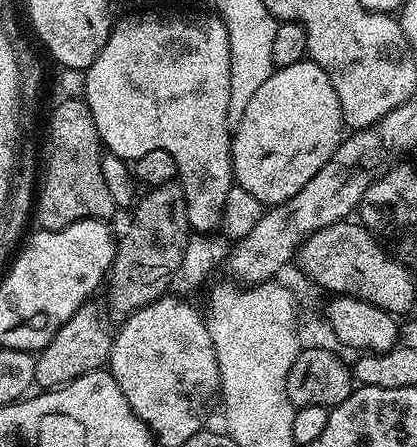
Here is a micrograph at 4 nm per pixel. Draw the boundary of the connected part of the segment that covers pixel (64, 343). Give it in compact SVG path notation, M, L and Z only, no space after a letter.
M89 299L60 329L53 339L35 357L35 385L40 390L60 389L73 379L85 375L94 369L104 368L111 356L111 342L113 340L113 325L109 320L109 313L98 300Z

